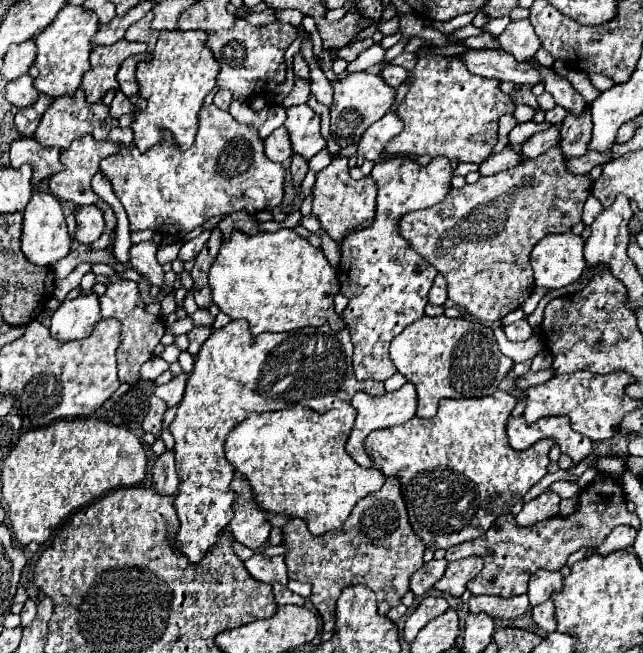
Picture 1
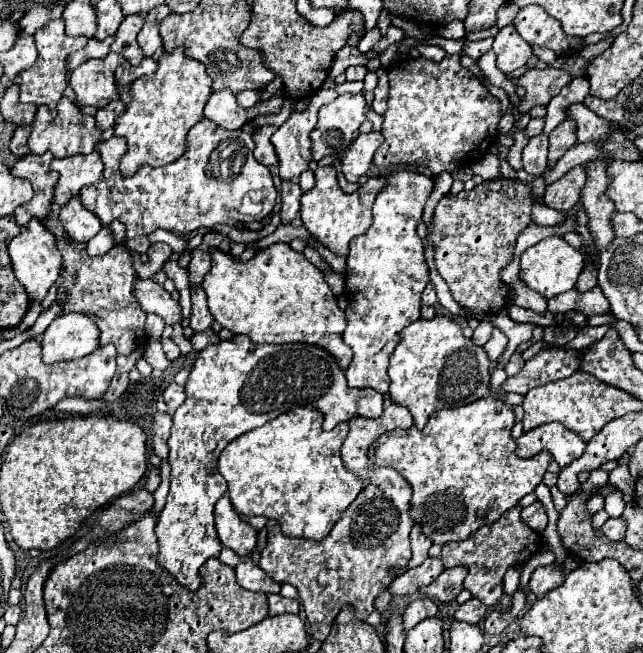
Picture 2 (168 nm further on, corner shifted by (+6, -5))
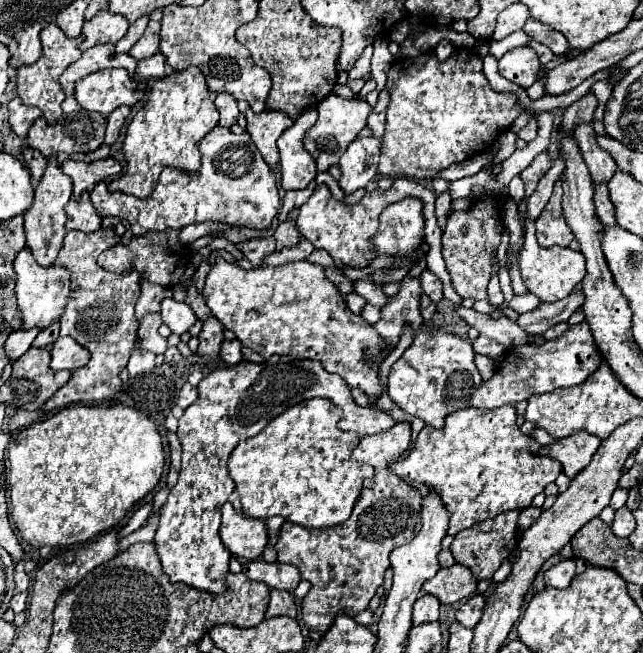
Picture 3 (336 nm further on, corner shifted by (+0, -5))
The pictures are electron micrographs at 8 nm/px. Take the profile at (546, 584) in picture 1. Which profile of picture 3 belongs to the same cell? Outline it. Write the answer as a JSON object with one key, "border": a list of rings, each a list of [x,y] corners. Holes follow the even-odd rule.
{"border":[[[566,559],[566,561],[560,561],[558,565],[550,567],[546,573],[544,573],[544,581],[548,587],[556,587],[556,589],[564,589],[572,583],[572,577],[574,577],[574,569],[576,569],[576,563],[574,559]]]}

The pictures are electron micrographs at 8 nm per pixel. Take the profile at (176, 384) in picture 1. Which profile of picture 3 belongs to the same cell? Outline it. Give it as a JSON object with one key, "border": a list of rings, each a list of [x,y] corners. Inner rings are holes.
{"border":[[[184,383],[182,385],[182,389],[180,389],[180,397],[178,397],[178,405],[182,407],[182,409],[186,409],[194,399],[198,397],[198,393],[196,393],[196,387],[192,387],[190,383]]]}

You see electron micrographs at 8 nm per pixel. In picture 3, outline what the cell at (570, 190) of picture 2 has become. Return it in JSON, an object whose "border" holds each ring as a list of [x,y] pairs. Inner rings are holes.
{"border":[[[556,181],[554,193],[552,193],[548,205],[536,219],[536,239],[542,247],[552,247],[552,245],[566,247],[574,239],[574,233],[570,231],[570,227],[562,215],[562,207],[560,207],[562,193],[564,193],[562,181]]]}

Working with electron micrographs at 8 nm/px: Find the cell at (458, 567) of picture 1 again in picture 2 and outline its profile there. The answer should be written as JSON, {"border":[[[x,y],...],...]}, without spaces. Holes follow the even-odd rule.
{"border":[[[454,567],[454,569],[444,569],[436,581],[432,581],[430,585],[422,587],[420,593],[430,597],[430,599],[438,599],[438,601],[454,601],[458,597],[458,593],[464,589],[464,577],[468,575],[468,569],[464,567]]]}

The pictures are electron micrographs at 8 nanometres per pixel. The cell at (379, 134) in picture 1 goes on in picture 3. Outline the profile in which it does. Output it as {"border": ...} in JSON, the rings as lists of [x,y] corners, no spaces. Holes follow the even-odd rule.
{"border":[[[358,137],[348,145],[346,153],[340,157],[342,191],[354,193],[356,189],[366,187],[374,179],[378,171],[380,149],[382,139],[378,137]]]}

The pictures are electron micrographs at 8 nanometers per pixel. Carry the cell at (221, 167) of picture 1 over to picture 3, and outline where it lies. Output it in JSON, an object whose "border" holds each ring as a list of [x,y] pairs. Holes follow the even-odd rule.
{"border":[[[214,127],[200,143],[202,167],[194,173],[186,173],[176,167],[164,167],[156,189],[150,197],[138,199],[120,191],[108,191],[106,183],[98,183],[90,191],[92,205],[106,217],[114,215],[126,219],[136,237],[148,231],[180,229],[202,221],[222,221],[236,227],[268,229],[278,213],[280,197],[276,189],[276,179],[262,155],[258,153],[252,137],[248,133],[236,135],[226,127]]]}

